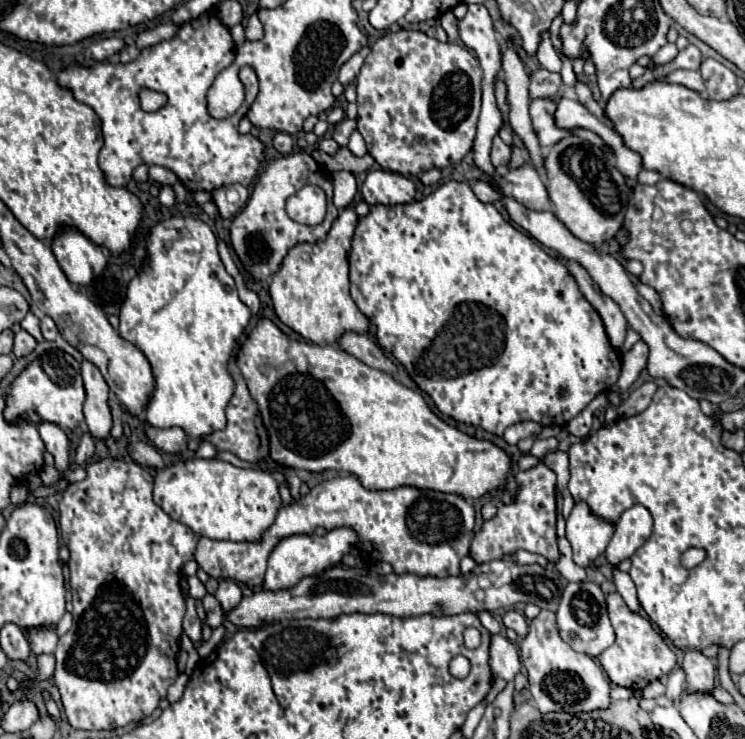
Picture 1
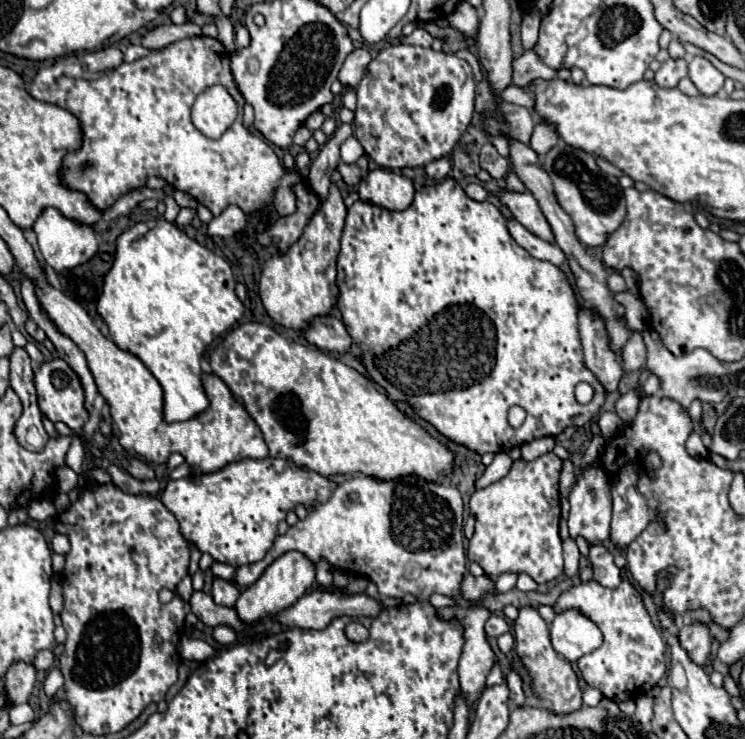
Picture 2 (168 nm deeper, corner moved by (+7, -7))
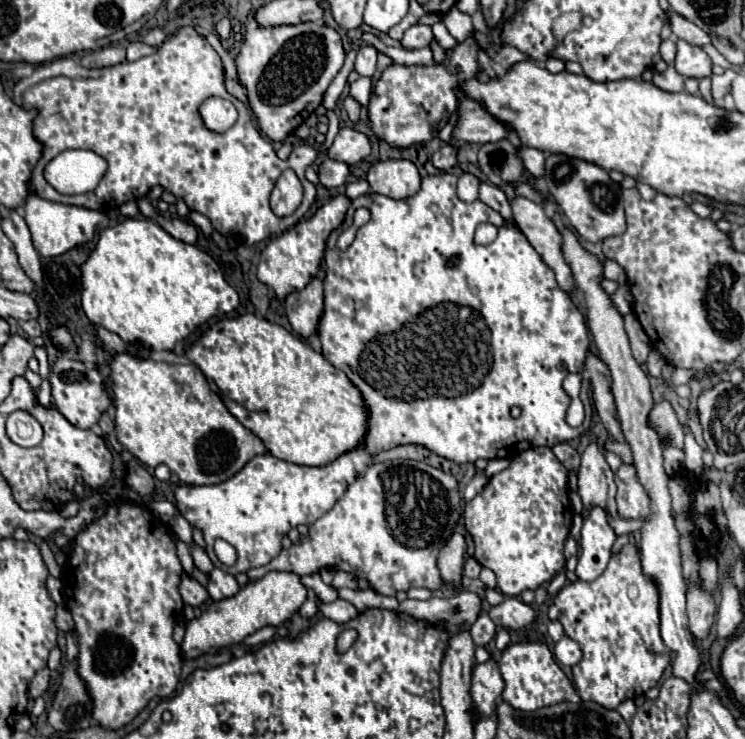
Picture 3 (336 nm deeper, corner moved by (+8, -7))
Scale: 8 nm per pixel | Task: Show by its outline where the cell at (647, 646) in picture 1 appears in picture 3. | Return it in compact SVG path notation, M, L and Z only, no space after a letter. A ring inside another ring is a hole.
M626 544L620 554L612 554L608 568L602 576L592 582L574 582L566 584L550 602L548 616L552 620L560 620L566 636L576 640L584 652L582 660L572 666L574 684L582 700L592 700L604 708L616 708L624 700L632 700L648 692L656 686L670 664L670 650L662 644L658 630L658 592L654 592L654 584L642 576L640 554L632 544Z

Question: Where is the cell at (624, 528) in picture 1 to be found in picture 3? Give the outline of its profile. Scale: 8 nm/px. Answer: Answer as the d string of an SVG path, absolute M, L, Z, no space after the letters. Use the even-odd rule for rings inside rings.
M622 464L616 474L614 482L618 486L616 502L618 514L624 520L642 520L648 516L648 496L642 484L638 482L636 468L632 464Z

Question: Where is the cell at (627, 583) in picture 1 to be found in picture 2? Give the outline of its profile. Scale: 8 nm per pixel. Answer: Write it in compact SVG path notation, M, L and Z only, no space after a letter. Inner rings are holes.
M603 544L589 546L589 564L593 570L593 580L607 588L617 588L621 582L621 570L613 564L613 554Z

